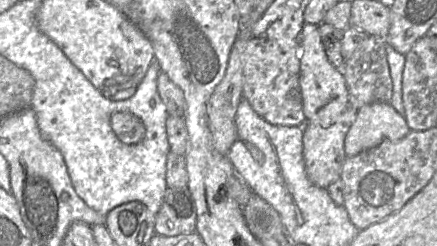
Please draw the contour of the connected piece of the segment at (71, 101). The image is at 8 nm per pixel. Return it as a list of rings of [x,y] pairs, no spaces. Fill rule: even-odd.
[[[70,60],[66,61],[66,67],[67,72],[59,73],[62,79],[58,79],[58,84],[52,81],[40,88],[42,75],[32,76],[35,84],[30,107],[35,112],[42,137],[63,156],[72,186],[88,207],[105,216],[119,205],[138,201],[155,217],[167,188],[166,163],[170,152],[166,132],[168,113],[157,91],[159,65],[153,61],[135,94],[122,101],[106,99]]]

